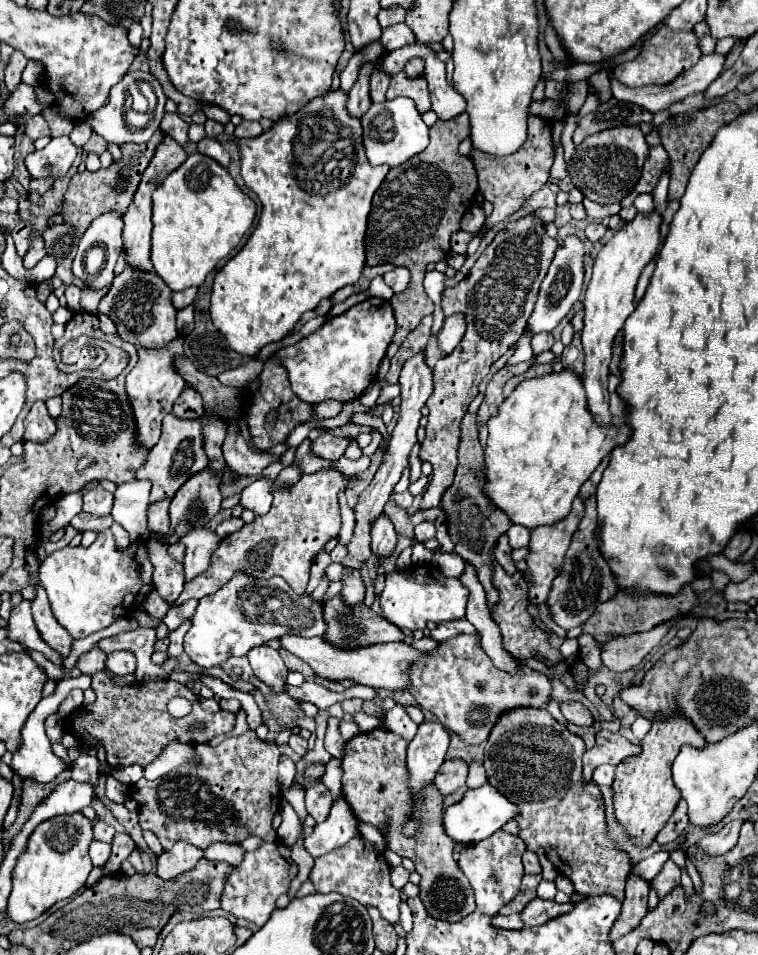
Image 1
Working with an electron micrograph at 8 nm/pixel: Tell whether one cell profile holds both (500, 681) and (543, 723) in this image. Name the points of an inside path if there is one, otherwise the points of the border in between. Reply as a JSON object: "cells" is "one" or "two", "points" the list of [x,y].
{"cells":"two","points":[[485,742],[495,726],[496,720],[505,711],[517,709],[520,706],[544,709]]}

